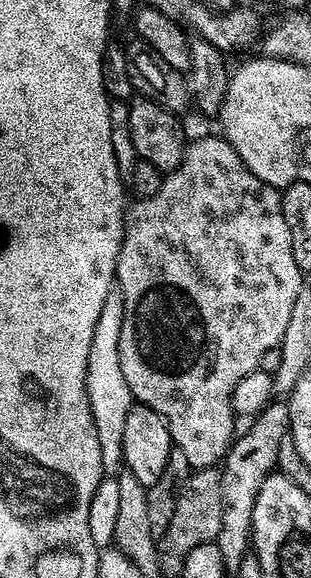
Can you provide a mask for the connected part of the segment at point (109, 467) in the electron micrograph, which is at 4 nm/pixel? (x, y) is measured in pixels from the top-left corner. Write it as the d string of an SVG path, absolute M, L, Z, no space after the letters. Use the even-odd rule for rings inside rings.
M118 287L108 293L100 319L94 328L93 343L89 351L89 371L87 373L87 393L90 409L100 439L103 472L108 475L117 474L124 465L123 435L124 424L135 400L131 388L125 382L124 373L120 368L119 341L121 324L124 319L123 296Z

